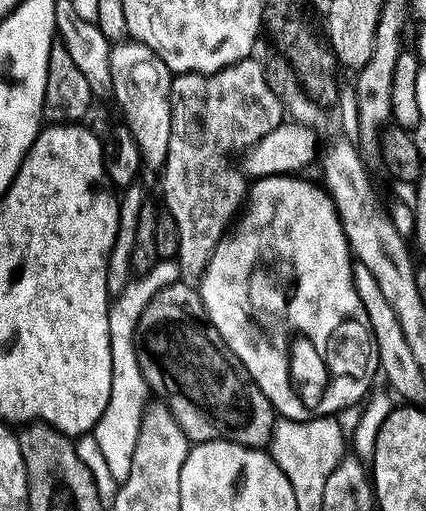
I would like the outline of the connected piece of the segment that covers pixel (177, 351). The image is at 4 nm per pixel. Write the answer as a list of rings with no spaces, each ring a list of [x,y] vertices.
[[[177,282],[158,290],[158,294],[146,302],[142,318],[138,318],[134,350],[138,354],[138,366],[148,383],[148,391],[160,395],[157,397],[167,404],[170,414],[174,414],[189,441],[205,444],[211,440],[225,440],[247,448],[264,448],[271,441],[278,413],[266,394],[262,394],[262,390],[250,378],[246,366],[242,366],[234,350],[226,346],[222,334],[218,334],[218,330],[214,330],[208,321],[199,291],[188,284],[191,283]]]

